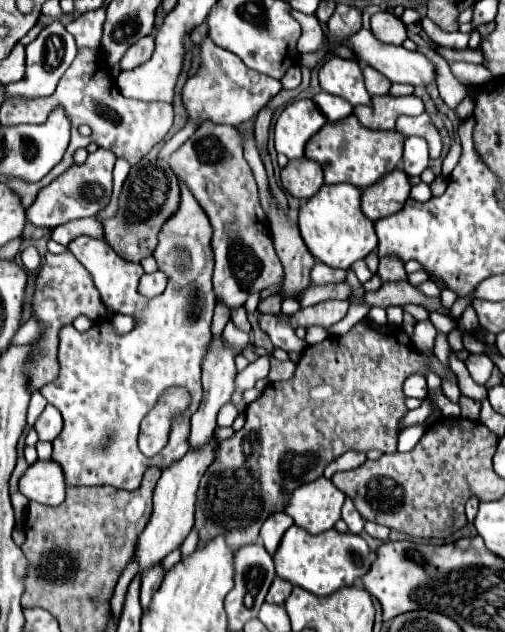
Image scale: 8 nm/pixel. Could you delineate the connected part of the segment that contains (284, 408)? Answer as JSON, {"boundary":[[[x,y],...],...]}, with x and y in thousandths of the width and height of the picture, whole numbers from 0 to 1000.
{"boundary":[[[713,506],[689,528],[661,532],[661,554],[657,535],[638,544],[610,547],[598,560],[598,573],[590,573],[582,598],[570,604],[531,608],[519,627],[491,639],[483,677],[432,703],[424,731],[412,737],[392,772],[384,829],[396,848],[392,861],[412,858],[424,848],[444,848],[455,870],[507,861],[523,823],[562,804],[582,772],[634,756],[646,734],[673,718],[689,712],[752,712],[760,718],[780,718],[788,709],[796,661],[808,655],[796,608],[804,595],[820,589],[840,592],[840,585],[840,566],[792,516],[749,516],[733,506]]]}

